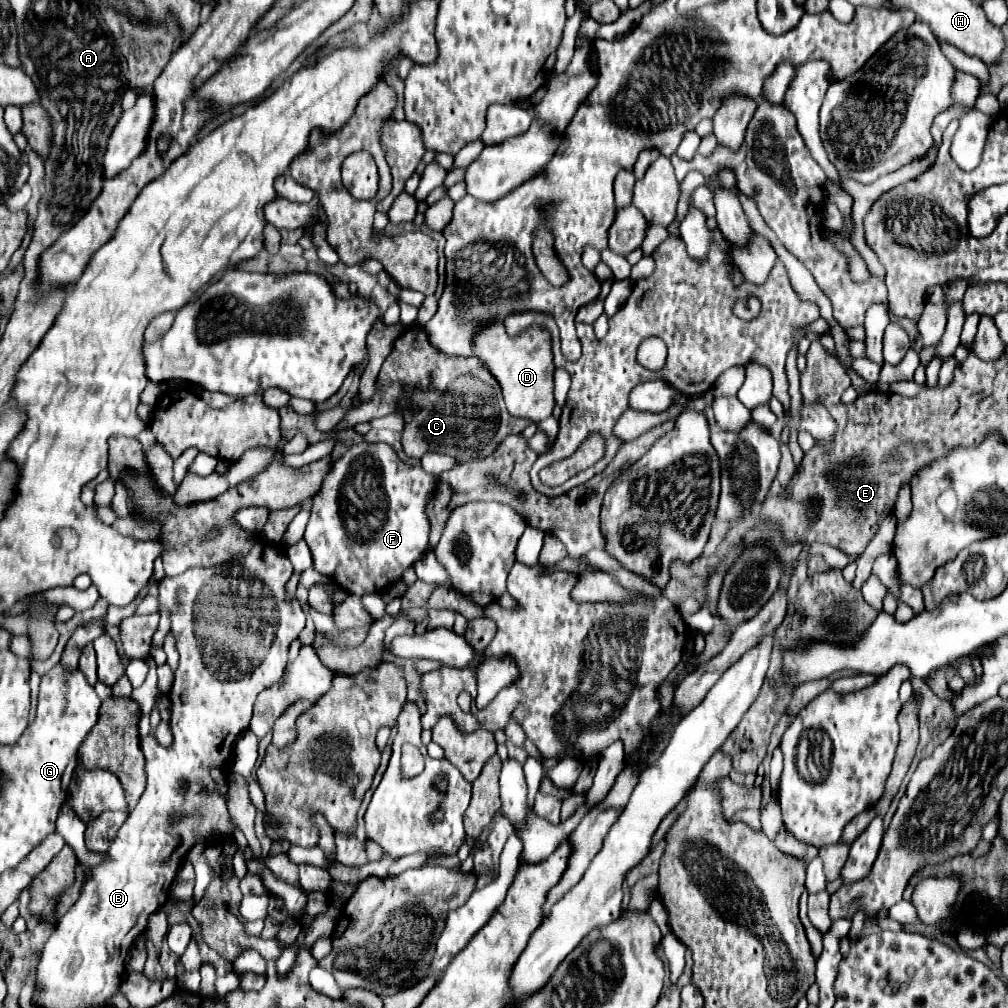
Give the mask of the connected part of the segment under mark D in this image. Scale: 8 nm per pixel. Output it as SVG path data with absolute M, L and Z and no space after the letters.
M500 321L492 323L492 327L484 329L476 339L476 357L484 359L492 375L502 385L502 395L512 417L526 417L534 423L544 421L552 415L554 409L554 363L550 349L550 335L542 327L532 327L520 337L512 339L506 335L504 325Z

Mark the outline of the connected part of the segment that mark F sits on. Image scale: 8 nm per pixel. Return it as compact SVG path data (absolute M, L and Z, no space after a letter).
M358 443L352 445L326 475L322 489L314 495L310 521L304 533L314 559L314 569L334 579L352 595L376 593L402 579L402 573L412 567L430 549L430 519L426 507L436 491L436 477L404 463L388 443Z

